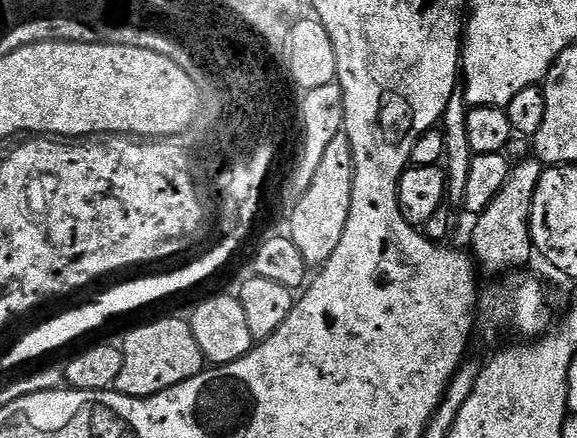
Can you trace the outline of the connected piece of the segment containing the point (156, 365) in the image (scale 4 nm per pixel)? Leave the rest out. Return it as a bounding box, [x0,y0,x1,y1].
[113,317,207,398]

